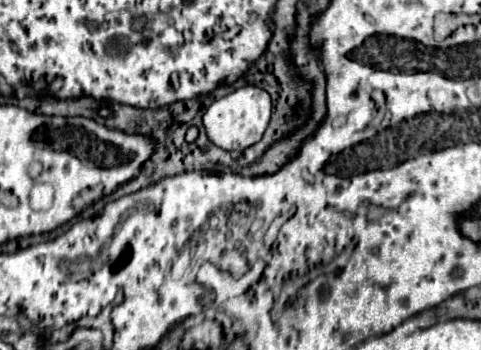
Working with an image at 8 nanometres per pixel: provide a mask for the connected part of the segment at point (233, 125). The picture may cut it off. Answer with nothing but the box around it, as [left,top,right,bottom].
[202,86,270,150]

